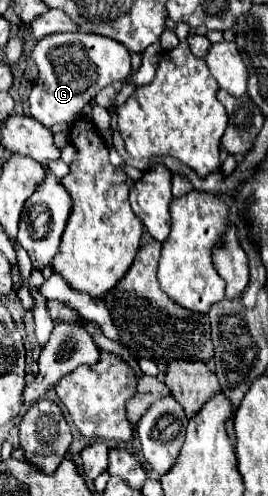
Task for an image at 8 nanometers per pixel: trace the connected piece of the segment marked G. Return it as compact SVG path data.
M49 34L43 36L31 58L39 68L37 84L29 94L29 112L43 126L51 128L53 124L71 124L81 116L85 104L91 104L97 92L117 80L127 80L131 72L131 54L129 50L111 38L99 34Z

